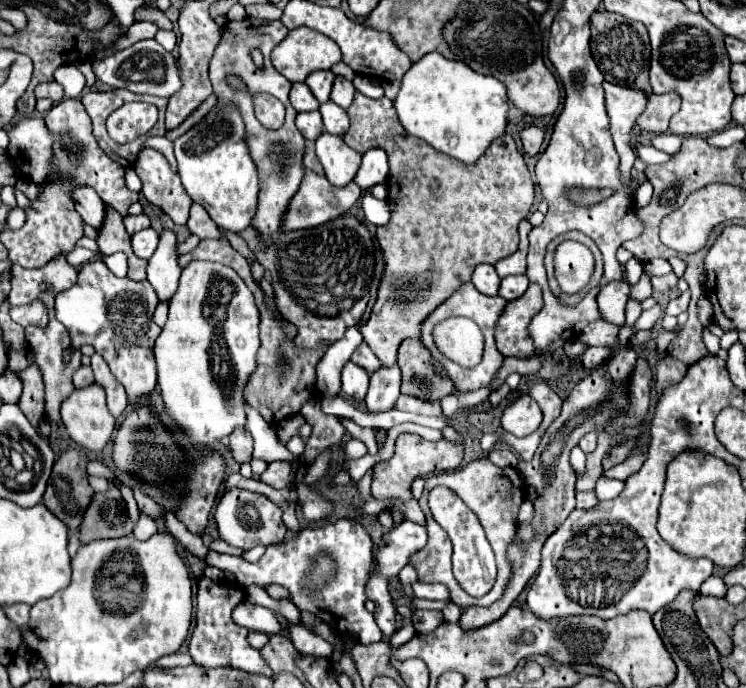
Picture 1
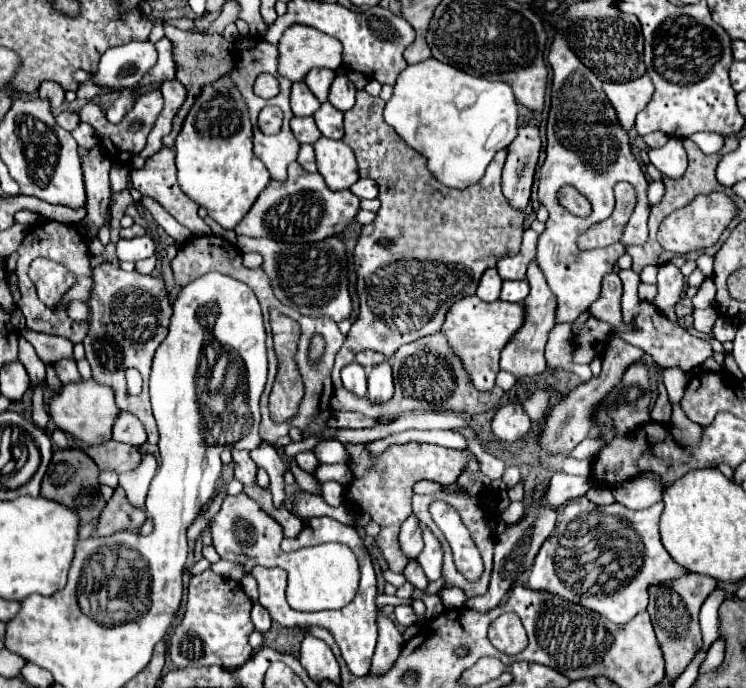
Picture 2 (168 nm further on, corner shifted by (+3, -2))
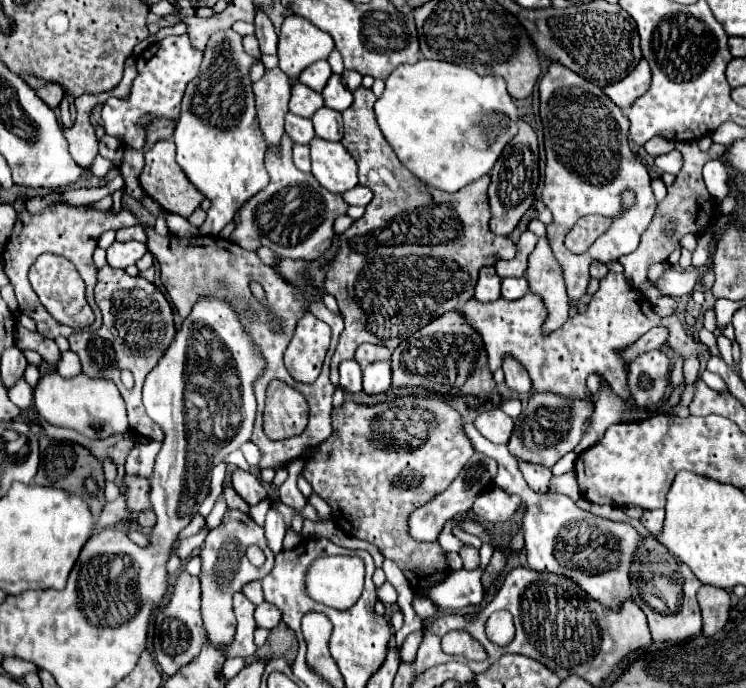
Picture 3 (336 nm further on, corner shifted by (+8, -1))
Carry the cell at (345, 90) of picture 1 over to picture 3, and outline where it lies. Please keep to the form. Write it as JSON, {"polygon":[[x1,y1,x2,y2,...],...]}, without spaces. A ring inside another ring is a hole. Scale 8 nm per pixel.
{"polygon":[[336,73,328,79,328,85,324,87,322,97,324,97,326,107,334,111,344,111,348,109,346,105,352,105,352,93,346,89,346,85,342,83,342,77]]}

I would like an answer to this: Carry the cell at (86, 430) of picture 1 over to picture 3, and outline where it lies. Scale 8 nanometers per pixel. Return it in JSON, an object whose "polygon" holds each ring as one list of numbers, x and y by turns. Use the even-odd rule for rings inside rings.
{"polygon":[[48,371,44,377,40,377,34,391,36,391,34,405,36,405,38,413,50,425,74,429,90,439,106,439,110,435,126,433,130,429,128,417,126,417,126,405,118,393,114,381,92,379,84,373,64,379,56,371]]}

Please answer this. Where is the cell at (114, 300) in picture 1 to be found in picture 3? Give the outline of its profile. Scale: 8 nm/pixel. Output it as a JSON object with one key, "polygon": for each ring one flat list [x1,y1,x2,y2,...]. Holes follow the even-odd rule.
{"polygon":[[110,265,98,269,98,283,94,297,96,297,96,305,102,309,104,325,96,333,70,335,68,337,70,351,74,351,80,357,82,371,88,373,88,377,104,377,116,383,120,395,124,397,130,429,134,433,152,441,162,441,164,439,162,429,144,411,142,385,146,375,156,367,156,363,160,361,160,357,166,353,168,345,176,337,172,307,154,283,146,281,144,277,130,277,126,275,126,271,112,269],[164,335,166,335,166,349,164,349],[122,369,130,369,134,373,136,387,132,391,124,389,120,381]]}

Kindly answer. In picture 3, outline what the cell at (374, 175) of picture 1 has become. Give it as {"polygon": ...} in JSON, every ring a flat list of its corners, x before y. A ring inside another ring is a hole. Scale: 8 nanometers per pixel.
{"polygon":[[356,185,356,187,350,189,348,193,344,193,342,197,344,197,344,201,346,201,348,205,362,205,362,207,364,207,364,205,370,203,372,191,366,189,366,187,362,187,362,185]]}

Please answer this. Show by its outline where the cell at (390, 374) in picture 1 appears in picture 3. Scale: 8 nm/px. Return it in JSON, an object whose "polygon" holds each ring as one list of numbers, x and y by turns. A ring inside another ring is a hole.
{"polygon":[[376,361,364,367,364,393,378,395,386,393,390,387,390,363,388,361]]}

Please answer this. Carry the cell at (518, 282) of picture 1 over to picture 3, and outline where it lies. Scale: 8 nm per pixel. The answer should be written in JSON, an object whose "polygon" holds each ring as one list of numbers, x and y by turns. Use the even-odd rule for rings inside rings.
{"polygon":[[508,277,502,279,502,297,504,299,520,299,528,293,528,281,526,277]]}

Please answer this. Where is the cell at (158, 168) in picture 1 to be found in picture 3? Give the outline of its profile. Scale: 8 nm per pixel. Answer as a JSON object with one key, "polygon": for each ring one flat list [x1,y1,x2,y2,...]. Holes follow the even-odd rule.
{"polygon":[[172,137,170,139,162,139,162,141,156,141,146,153,146,165,144,165,144,171,140,175,140,185,142,189,146,191,148,197,152,197,162,209,166,209,168,213,176,213,180,217,190,217,192,211,204,201,204,195,188,181,186,173,180,169,180,165,176,163,174,159,174,153,176,153,176,147,174,147,174,141]]}

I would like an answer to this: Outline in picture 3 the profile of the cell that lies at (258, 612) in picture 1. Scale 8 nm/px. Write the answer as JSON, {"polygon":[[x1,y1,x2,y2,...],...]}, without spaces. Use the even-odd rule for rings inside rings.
{"polygon":[[262,603,256,607,256,623,258,627,264,627,264,629,274,629,276,625,280,625,282,621,282,613,280,609,276,609,274,605,270,603]]}

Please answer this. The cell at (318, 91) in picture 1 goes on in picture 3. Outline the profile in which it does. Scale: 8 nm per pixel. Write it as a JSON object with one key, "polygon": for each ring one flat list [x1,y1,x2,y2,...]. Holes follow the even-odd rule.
{"polygon":[[316,61,316,63,312,63,308,69,304,69,302,71,302,75,300,75,300,83,304,83,304,85,308,85,310,89,314,89,314,91,322,91,324,89,324,85,326,85,326,81,328,81,328,77,332,75,332,69,330,69,330,65,328,65,328,61]]}

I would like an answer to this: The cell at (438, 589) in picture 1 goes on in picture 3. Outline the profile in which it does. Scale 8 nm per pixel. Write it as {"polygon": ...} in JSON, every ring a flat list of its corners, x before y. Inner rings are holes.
{"polygon":[[386,581,382,587,376,589,376,597,378,597,382,603,396,603,396,589]]}

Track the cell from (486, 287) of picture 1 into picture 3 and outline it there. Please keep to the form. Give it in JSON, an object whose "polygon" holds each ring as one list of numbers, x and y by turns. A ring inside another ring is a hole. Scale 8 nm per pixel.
{"polygon":[[482,267,480,279,476,283,476,295,478,301,496,301,500,299,500,277,496,275,494,267]]}

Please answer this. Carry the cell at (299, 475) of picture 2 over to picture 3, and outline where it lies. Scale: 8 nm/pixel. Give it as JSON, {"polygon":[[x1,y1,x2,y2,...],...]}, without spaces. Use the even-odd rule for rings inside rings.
{"polygon":[[313,493,309,497,308,501,316,509,322,520,328,520,330,518,332,511,328,503,326,503,326,501,321,499,315,493]]}

